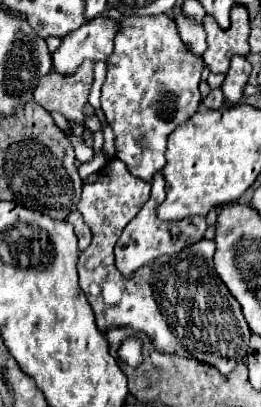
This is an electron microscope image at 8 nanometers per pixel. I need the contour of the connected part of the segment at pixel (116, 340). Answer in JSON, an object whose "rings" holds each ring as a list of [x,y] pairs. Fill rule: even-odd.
{"rings":[[[114,328],[114,330],[108,330],[106,338],[108,338],[108,344],[110,344],[110,354],[112,354],[112,356],[118,358],[118,350],[120,350],[120,346],[122,346],[122,340],[128,338],[130,332],[132,332],[132,330],[128,330],[128,328]]]}

